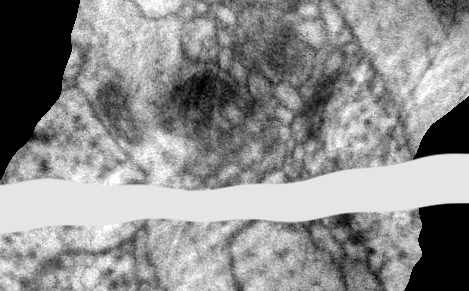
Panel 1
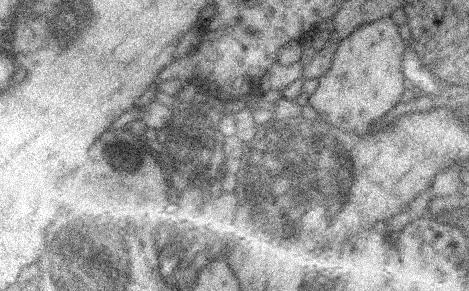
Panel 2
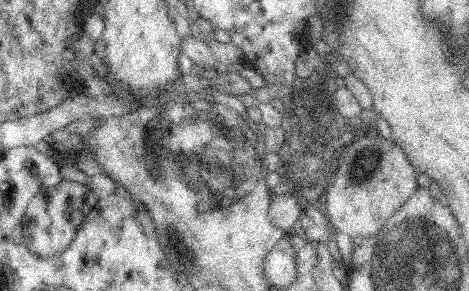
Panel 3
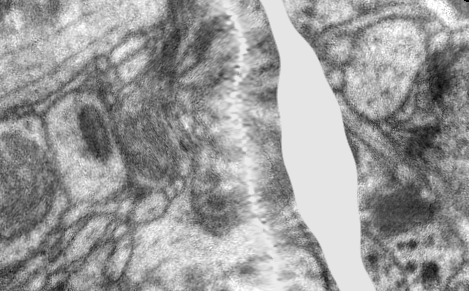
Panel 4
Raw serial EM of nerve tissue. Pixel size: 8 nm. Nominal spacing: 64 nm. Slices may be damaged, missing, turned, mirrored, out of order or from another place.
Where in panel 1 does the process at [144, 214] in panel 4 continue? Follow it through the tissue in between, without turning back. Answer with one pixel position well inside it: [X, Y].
[199, 38]

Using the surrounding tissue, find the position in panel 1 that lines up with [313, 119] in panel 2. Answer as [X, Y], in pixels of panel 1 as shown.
[267, 175]

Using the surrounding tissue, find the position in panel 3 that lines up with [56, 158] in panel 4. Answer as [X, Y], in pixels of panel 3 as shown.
[387, 219]

